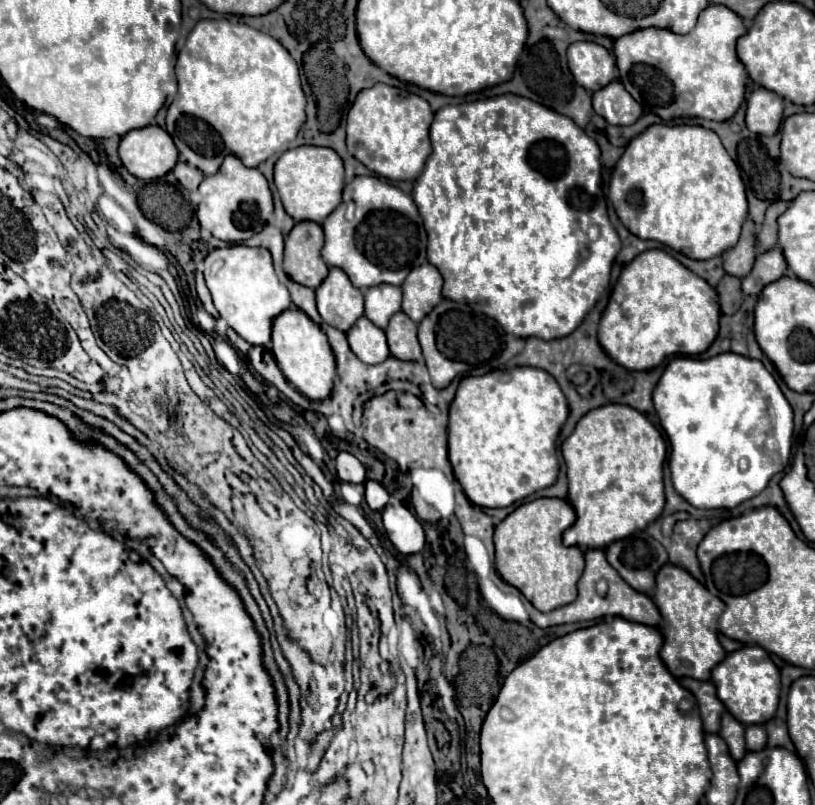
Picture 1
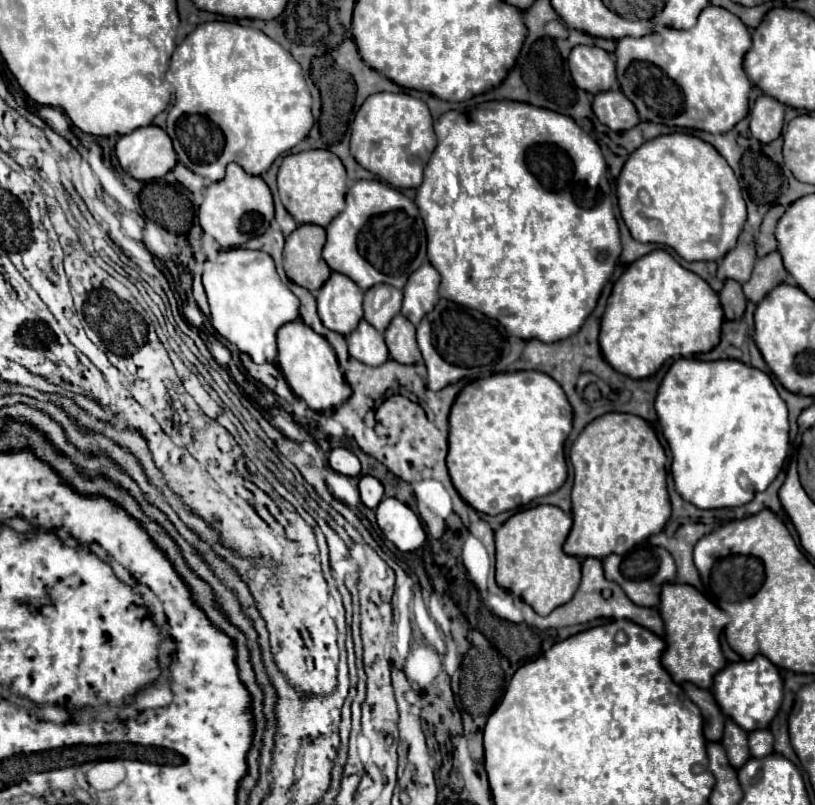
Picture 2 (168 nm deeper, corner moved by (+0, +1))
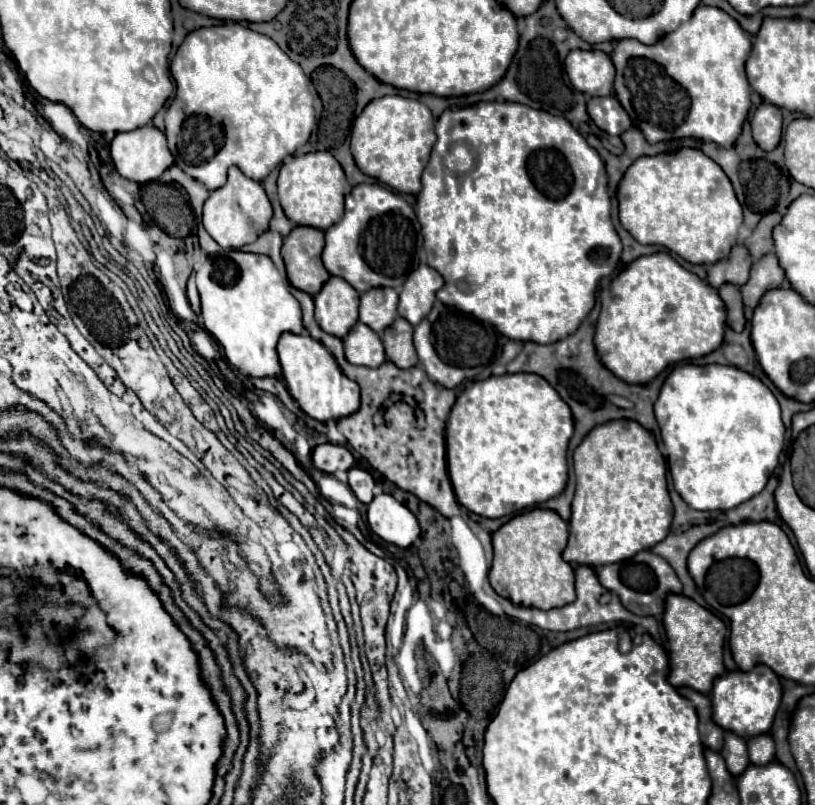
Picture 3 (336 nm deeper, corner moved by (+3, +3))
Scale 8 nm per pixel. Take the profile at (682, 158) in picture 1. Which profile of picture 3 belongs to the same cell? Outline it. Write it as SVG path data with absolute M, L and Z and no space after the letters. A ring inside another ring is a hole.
M680 148L660 156L640 156L640 160L636 160L636 164L624 172L624 180L620 180L616 196L622 226L640 244L660 244L692 264L714 264L728 258L730 248L736 244L738 228L742 224L740 202L736 200L732 182L724 170L698 148Z

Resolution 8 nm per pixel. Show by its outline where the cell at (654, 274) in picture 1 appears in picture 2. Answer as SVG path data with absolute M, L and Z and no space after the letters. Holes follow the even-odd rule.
M655 250L623 272L615 282L601 318L599 344L605 360L621 374L643 380L669 358L691 358L713 350L721 338L723 308L717 292L685 270L665 250Z

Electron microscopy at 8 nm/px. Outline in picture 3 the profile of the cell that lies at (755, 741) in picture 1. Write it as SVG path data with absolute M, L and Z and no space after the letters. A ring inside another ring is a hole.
M770 734L754 736L748 740L748 752L752 764L768 764L774 760L774 740Z

